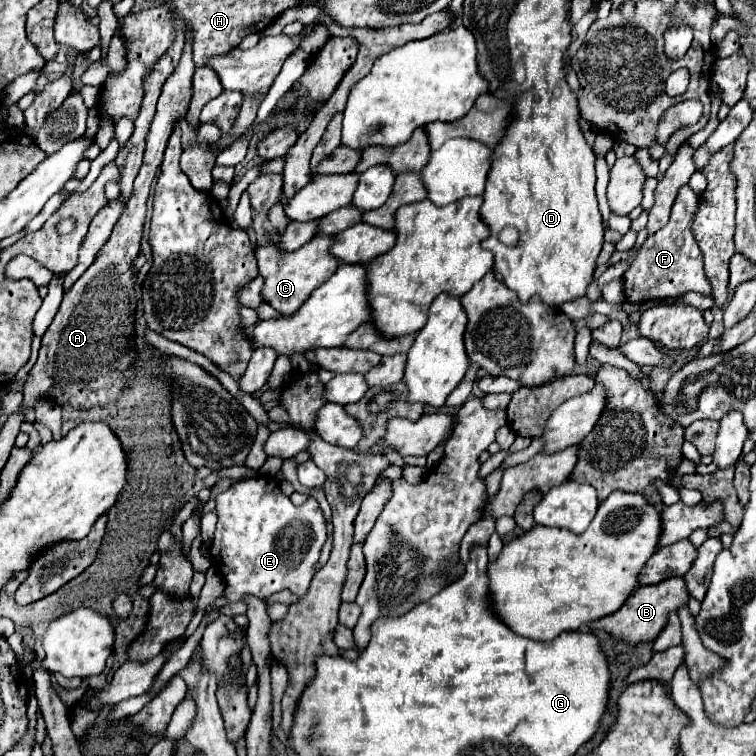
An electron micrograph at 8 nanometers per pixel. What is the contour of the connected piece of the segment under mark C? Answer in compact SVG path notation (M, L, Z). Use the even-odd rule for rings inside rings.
M316 235L310 243L306 243L304 247L292 253L284 253L272 247L258 247L256 249L258 273L264 277L262 299L270 303L274 309L278 309L282 315L296 313L310 297L310 293L318 289L328 277L332 277L332 273L342 265L340 261L336 261L336 257L332 257L332 253L328 253L328 249L332 247L332 241L334 237Z

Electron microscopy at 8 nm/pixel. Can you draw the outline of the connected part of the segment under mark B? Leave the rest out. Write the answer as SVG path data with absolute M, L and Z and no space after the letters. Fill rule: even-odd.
M670 577L664 579L656 585L646 585L646 587L638 587L636 593L632 593L628 597L628 601L624 603L624 607L620 607L616 613L602 617L598 621L592 623L592 629L604 629L616 637L626 639L628 643L642 643L642 641L654 641L660 631L664 629L664 625L668 623L668 613L674 613L682 607L688 605L690 593L686 589L686 581L684 577Z

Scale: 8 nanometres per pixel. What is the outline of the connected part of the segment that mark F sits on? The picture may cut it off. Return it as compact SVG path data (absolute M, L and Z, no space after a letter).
M690 185L680 187L670 213L670 221L644 241L638 255L622 275L624 295L628 303L668 299L668 297L682 295L686 291L698 291L706 297L712 297L708 277L702 265L704 255L700 253L700 247L696 245L696 237L692 233L692 221L694 221L696 209L698 209L698 195L690 189Z

